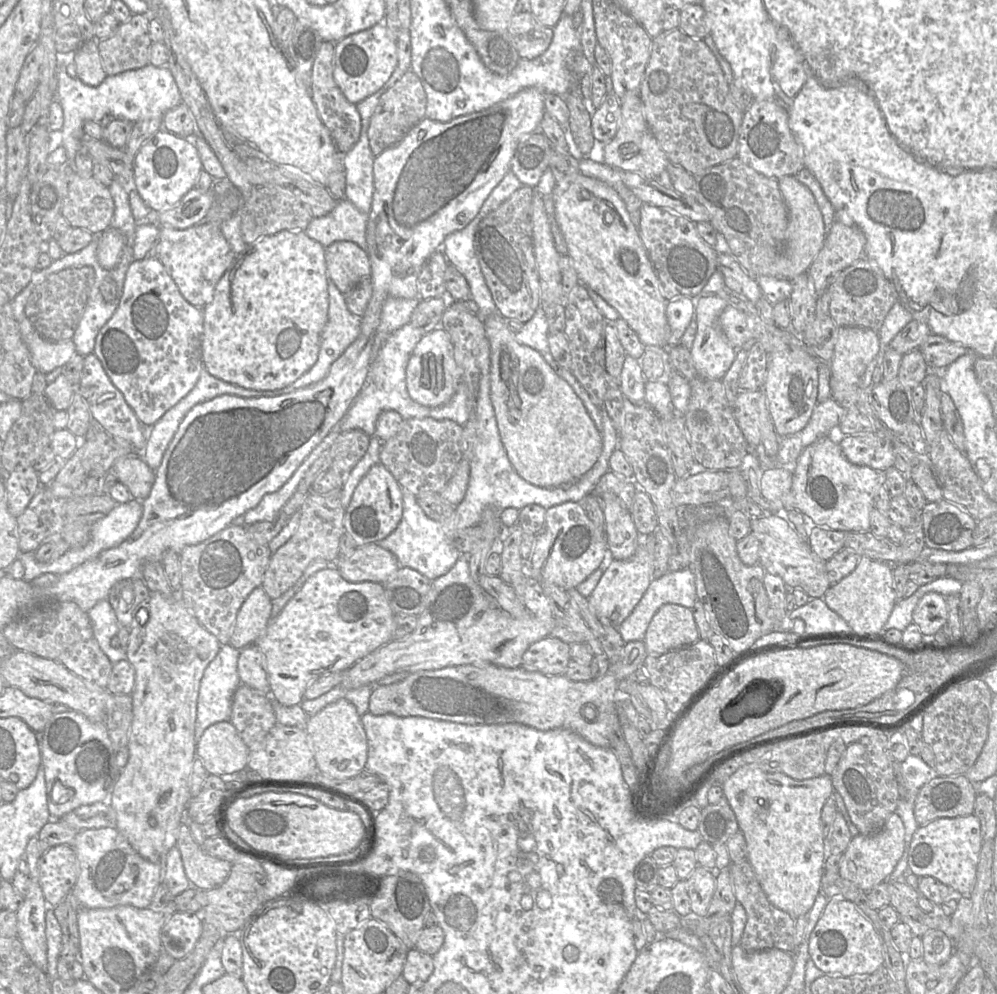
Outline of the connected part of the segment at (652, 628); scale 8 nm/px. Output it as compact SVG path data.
M664 604L653 616L645 634L648 655L660 656L689 646L700 639L691 609L677 604Z

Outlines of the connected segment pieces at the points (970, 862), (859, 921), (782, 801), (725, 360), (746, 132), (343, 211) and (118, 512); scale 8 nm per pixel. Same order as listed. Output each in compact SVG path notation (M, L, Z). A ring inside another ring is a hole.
M974 813L936 818L915 831L910 843L908 866L918 877L934 877L962 896L969 895L976 882L981 847L981 824Z
M828 898L809 939L809 957L831 977L868 976L883 965L882 939L872 923L847 899Z
M744 765L723 784L723 796L743 833L747 860L768 901L794 919L807 915L821 892L826 859L821 811L834 789L830 775L795 780L783 773L767 773Z
M719 295L703 296L696 301L697 331L690 353L697 373L703 378L721 380L731 367L739 350L729 343L718 323L719 316L728 305L728 302Z
M754 99L743 113L736 157L756 172L776 179L794 176L805 168L803 148L789 128L787 110L774 100Z
M349 200L337 201L335 208L326 216L312 218L305 229L305 234L320 243L324 248L337 241L350 241L364 251L367 250L366 227L368 214L360 212Z
M130 499L124 504L117 504L105 517L97 520L91 525L91 538L81 548L70 548L62 556L51 563L41 563L36 560L35 552L20 552L18 560L24 566L25 582L31 582L43 574L63 575L78 567L86 561L98 556L102 551L116 547L125 541L137 527L142 516L142 501Z

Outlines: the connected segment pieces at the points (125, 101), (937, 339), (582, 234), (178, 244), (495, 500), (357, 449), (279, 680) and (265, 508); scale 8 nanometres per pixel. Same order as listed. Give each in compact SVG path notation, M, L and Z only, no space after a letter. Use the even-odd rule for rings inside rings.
M66 60L58 69L56 100L60 103L64 121L62 127L62 146L67 156L67 166L74 171L74 159L82 146L85 136L85 121L100 123L105 116L136 123L141 120L163 118L164 114L182 102L175 80L166 66L151 64L137 70L128 70L114 76L107 76L103 82L92 87L84 84L78 77L71 78L66 72Z
M931 334L918 350L929 368L948 367L970 351L966 346L936 334Z
M579 174L566 190L553 190L555 218L565 239L568 256L580 283L595 291L636 333L644 346L668 347L670 328L666 317L667 300L660 291L660 283L647 255L637 227L631 221L618 193L606 183Z
M204 220L188 229L160 227L157 238L157 258L177 285L183 298L192 306L203 309L212 300L215 287L237 259L220 226Z
M487 338L482 339L479 344L479 353L476 361L480 370L480 388L476 399L477 441L474 456L470 462L471 468L466 494L461 503L454 508L454 510L460 512L461 517L456 520L454 531L449 532L451 534L451 546L460 530L479 524L482 513L488 506L497 506L499 509L515 508L520 511L523 507L530 504L540 505L547 510L565 502L581 503L585 496L593 492L600 478L609 471L609 459L613 451L618 447L618 434L603 405L599 407L603 426L602 451L598 460L588 472L569 487L545 489L525 481L517 474L510 463L499 435L490 397L491 359L490 345Z
M361 429L341 432L329 449L332 456L330 469L348 475L366 453L369 442L370 436Z
M332 564L309 577L302 588L289 600L282 611L271 618L265 631L256 641L265 658L271 699L281 705L300 705L309 684L319 677L345 672L356 662L392 640L395 614L387 599L383 584L346 581Z
M315 460L310 464L305 462L302 462L293 476L278 491L265 495L256 507L243 515L244 526L250 526L262 521L271 521L275 518L296 492L300 481Z

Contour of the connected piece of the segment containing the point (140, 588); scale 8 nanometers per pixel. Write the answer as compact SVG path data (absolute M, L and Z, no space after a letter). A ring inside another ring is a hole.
M141 577L121 580L112 586L107 599L120 627L130 628L132 613L145 605L149 596L150 591Z

